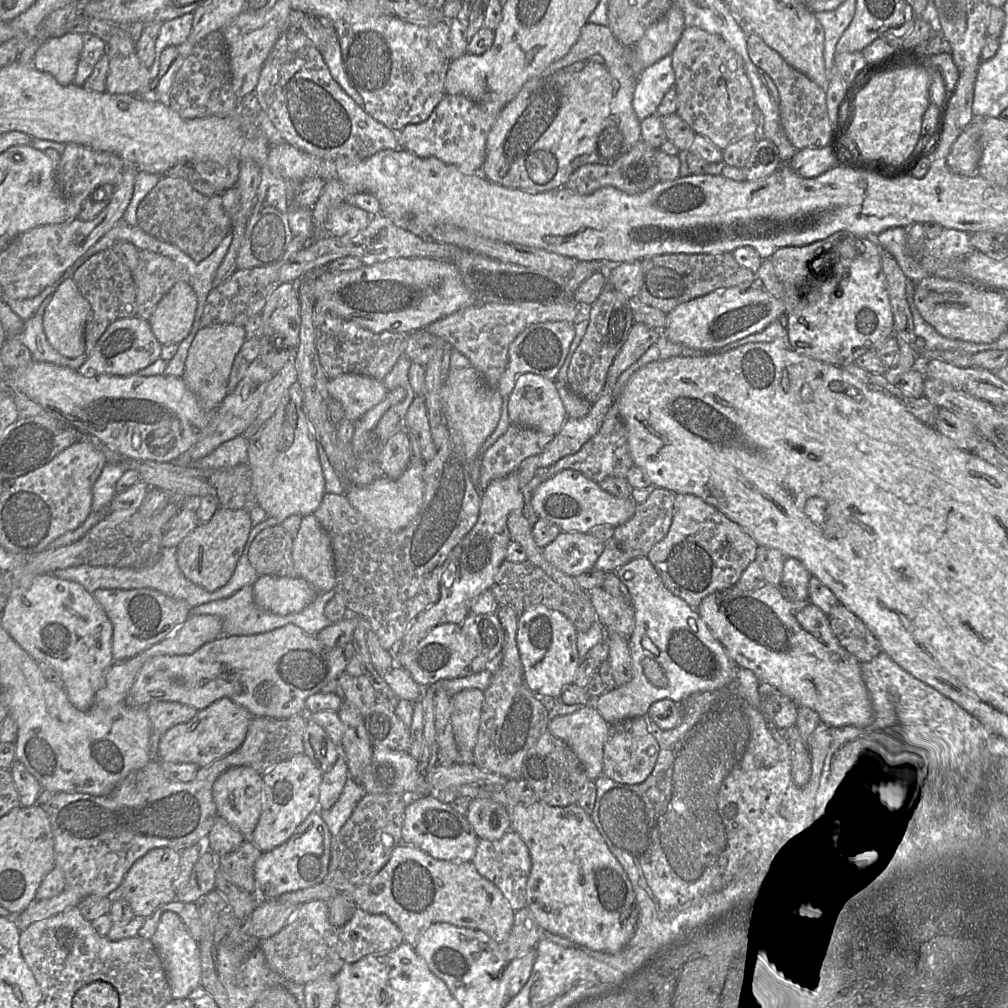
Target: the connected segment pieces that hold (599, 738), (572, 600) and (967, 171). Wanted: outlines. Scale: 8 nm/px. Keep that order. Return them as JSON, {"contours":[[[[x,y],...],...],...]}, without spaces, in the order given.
{"contours":[[[[585,705],[576,712],[551,719],[547,731],[562,740],[576,754],[589,780],[602,776],[607,723],[595,706]]],[[[505,560],[495,575],[490,590],[499,607],[507,607],[519,616],[536,605],[543,605],[548,609],[562,613],[574,625],[577,632],[586,632],[597,621],[596,611],[588,591],[585,591],[585,594],[569,593],[541,568],[528,560],[521,563]]],[[[974,117],[953,143],[947,158],[947,165],[952,172],[964,176],[971,176],[977,172],[982,154],[982,119]]]]}

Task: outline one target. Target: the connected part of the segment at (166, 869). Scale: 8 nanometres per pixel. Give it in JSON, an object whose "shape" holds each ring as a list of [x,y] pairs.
{"shape":[[[171,848],[151,849],[131,866],[113,896],[126,900],[135,916],[147,918],[161,905],[176,899],[173,882],[178,873],[179,864],[179,851]]]}

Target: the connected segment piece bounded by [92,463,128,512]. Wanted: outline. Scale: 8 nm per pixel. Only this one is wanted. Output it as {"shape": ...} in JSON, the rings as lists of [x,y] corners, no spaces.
{"shape":[[[106,463],[98,479],[95,481],[92,493],[92,511],[105,512],[116,492],[116,483],[128,468],[124,463]]]}

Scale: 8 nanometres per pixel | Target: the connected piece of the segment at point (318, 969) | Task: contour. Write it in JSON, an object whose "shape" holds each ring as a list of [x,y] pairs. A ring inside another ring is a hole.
{"shape":[[[312,900],[299,905],[292,913],[290,922],[277,934],[259,941],[259,948],[265,955],[268,966],[286,979],[305,985],[321,976],[335,976],[345,966],[372,955],[396,949],[404,943],[403,934],[398,927],[385,915],[369,914],[356,908],[351,919],[343,926],[333,925],[328,916],[327,902]]]}

